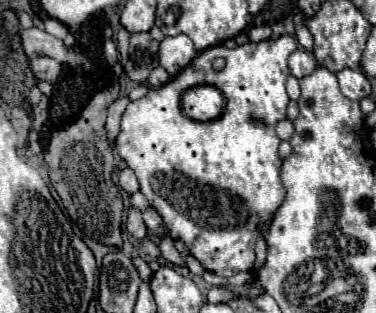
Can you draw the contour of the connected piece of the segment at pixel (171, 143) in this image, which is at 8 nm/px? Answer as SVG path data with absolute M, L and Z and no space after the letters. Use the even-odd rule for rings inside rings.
M280 36L280 38L276 38L276 40L264 40L264 42L258 42L258 44L246 42L246 44L242 44L242 46L232 48L232 50L226 48L226 46L222 46L222 44L212 46L212 48L208 48L208 50L200 52L200 54L192 60L192 64L188 64L188 68L184 68L184 72L180 72L180 74L174 76L172 80L168 80L168 84L162 84L160 88L152 88L152 90L148 90L148 94L146 94L144 98L140 98L140 100L136 100L136 102L130 102L128 108L126 108L124 114L122 114L122 128L120 128L120 134L118 134L118 138L116 138L116 150L118 150L120 158L136 172L136 176L138 176L138 180L140 180L140 192L148 198L150 206L160 212L160 216L162 216L166 228L170 230L170 236L172 236L172 238L180 238L180 240L188 246L190 254L192 254L206 270L210 270L210 272L214 272L214 274L218 274L218 276L224 276L224 278L230 278L230 276L234 276L234 274L238 274L238 272L246 272L246 270L252 268L252 264L254 264L254 244L256 244L256 240L258 240L258 234L260 234L262 228L272 220L272 216L276 214L276 210L282 206L282 202L284 202L284 198L286 198L286 188L284 188L284 184L282 184L282 180L280 180L280 166L282 166L282 158L278 156L280 138L276 136L274 126L276 126L280 120L286 118L286 106L288 106L286 80L288 80L288 76L290 76L288 56L290 56L292 52L296 52L296 50L298 50L298 42L296 42L294 36ZM218 56L222 56L222 58L226 60L226 66L224 66L224 70L214 72L214 70L212 70L212 60L218 58ZM200 84L216 86L216 88L220 88L220 92L224 94L224 98L226 98L226 108L224 108L224 112L222 112L220 118L210 120L210 122L196 122L196 120L188 118L188 116L182 112L182 104L180 104L182 94L184 94L188 88L200 86ZM252 118L262 118L262 120L266 122L266 126L256 126L256 124L252 122Z

